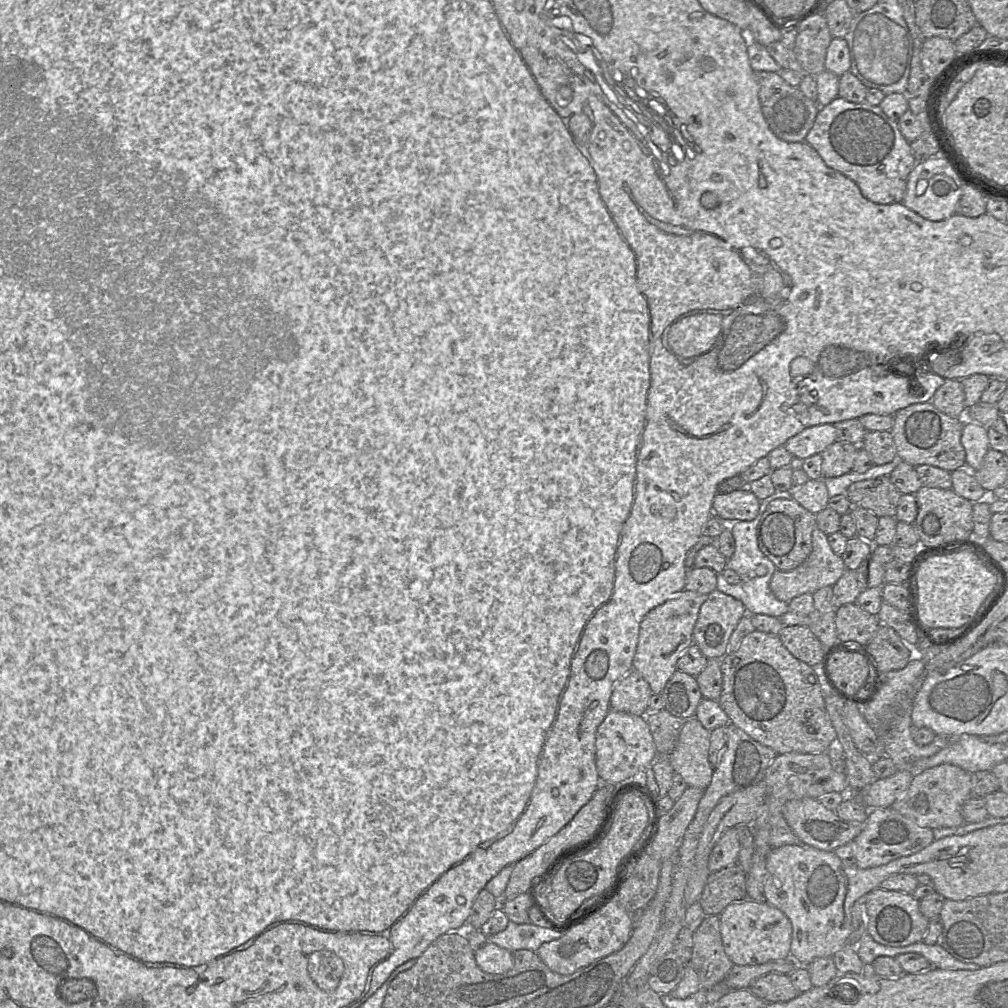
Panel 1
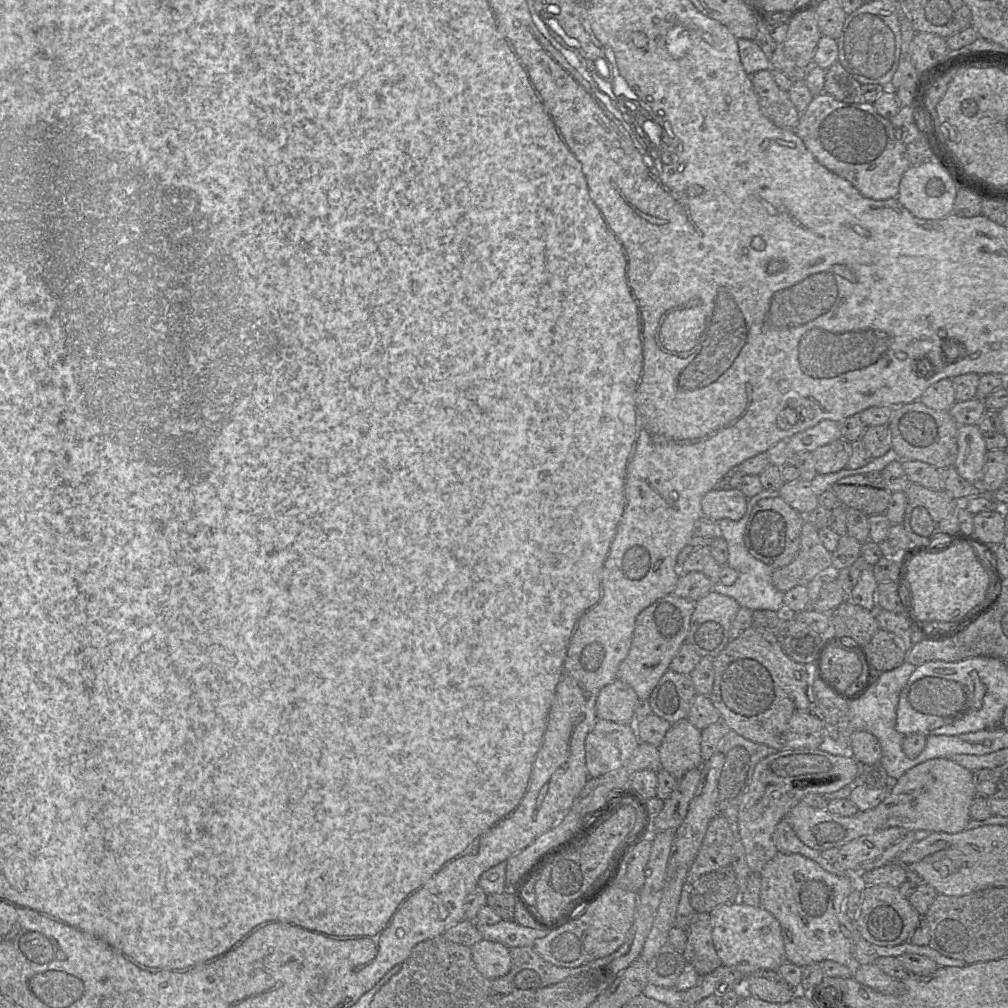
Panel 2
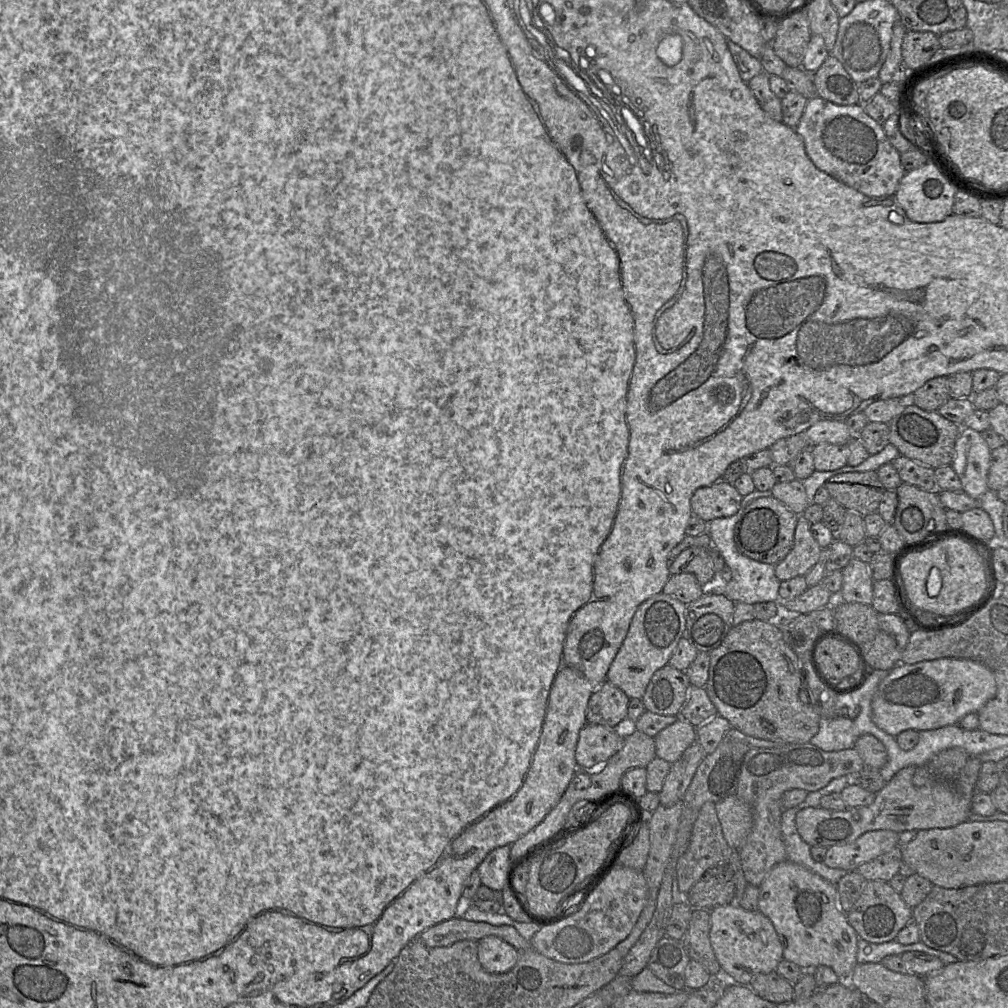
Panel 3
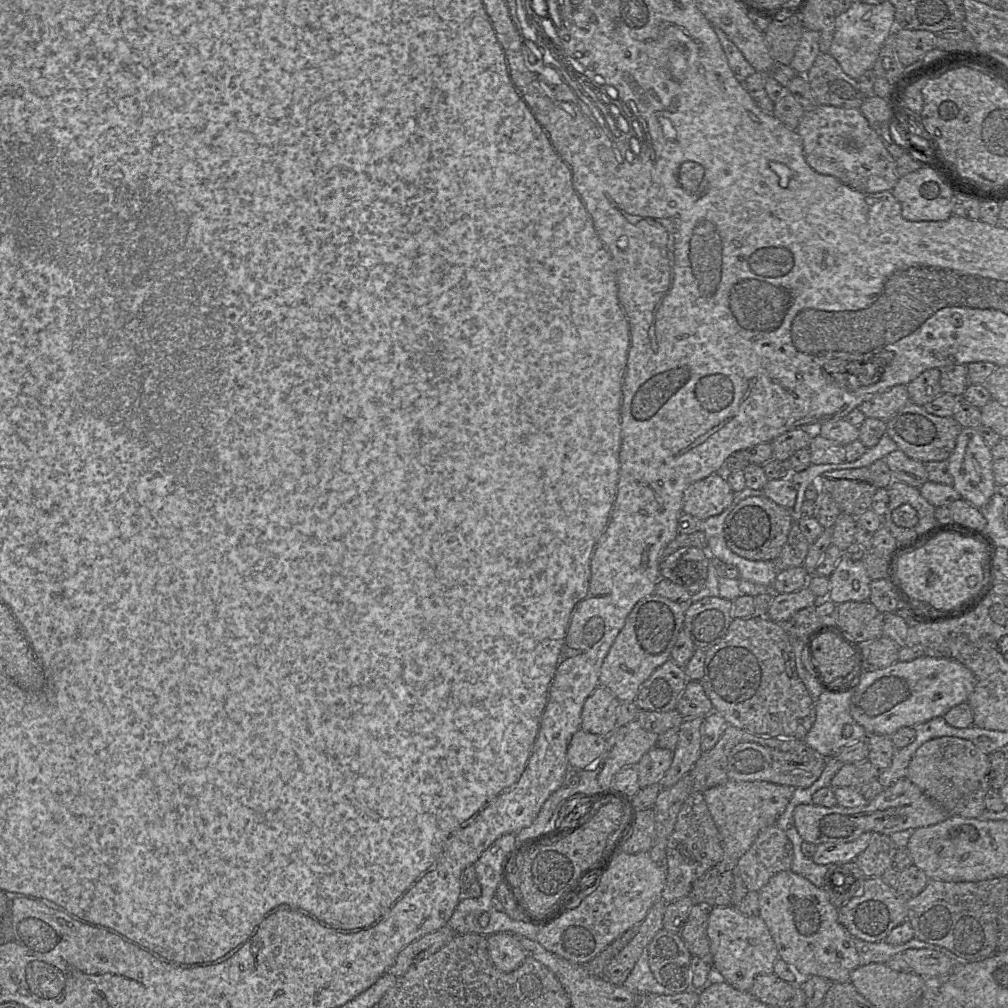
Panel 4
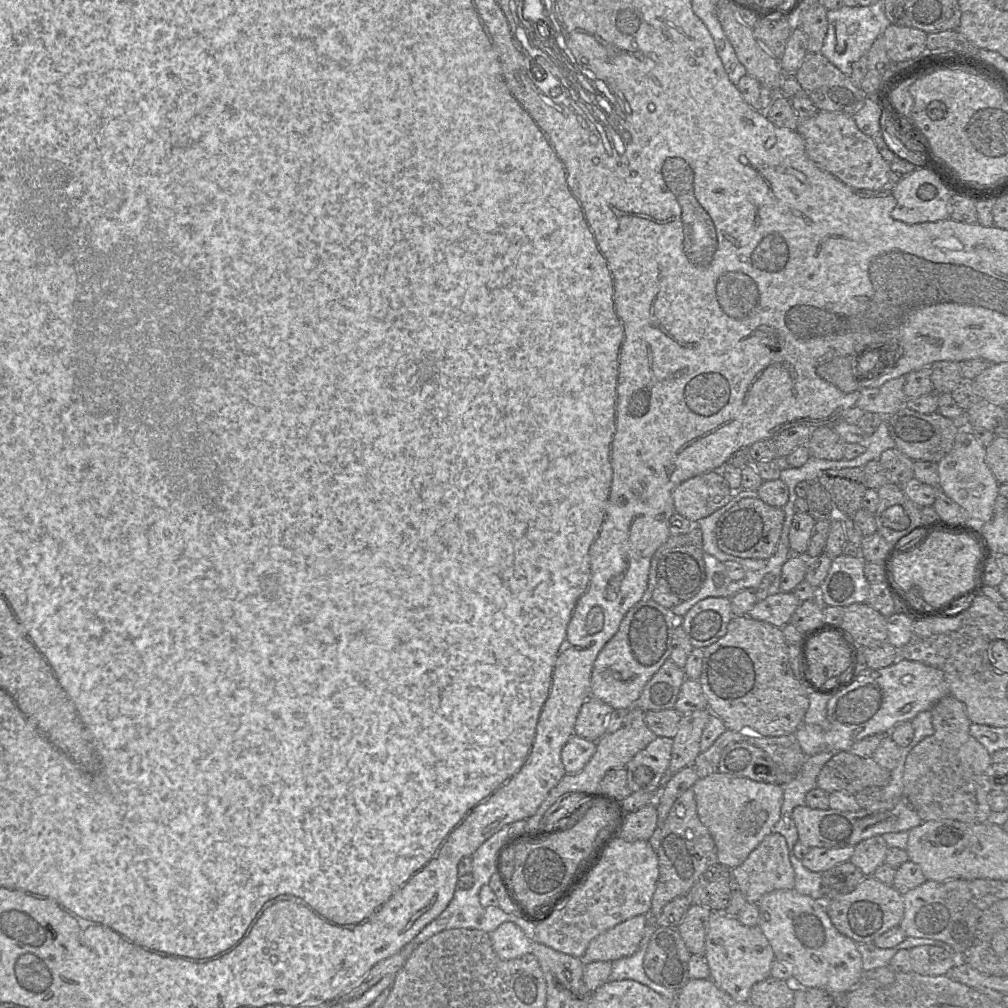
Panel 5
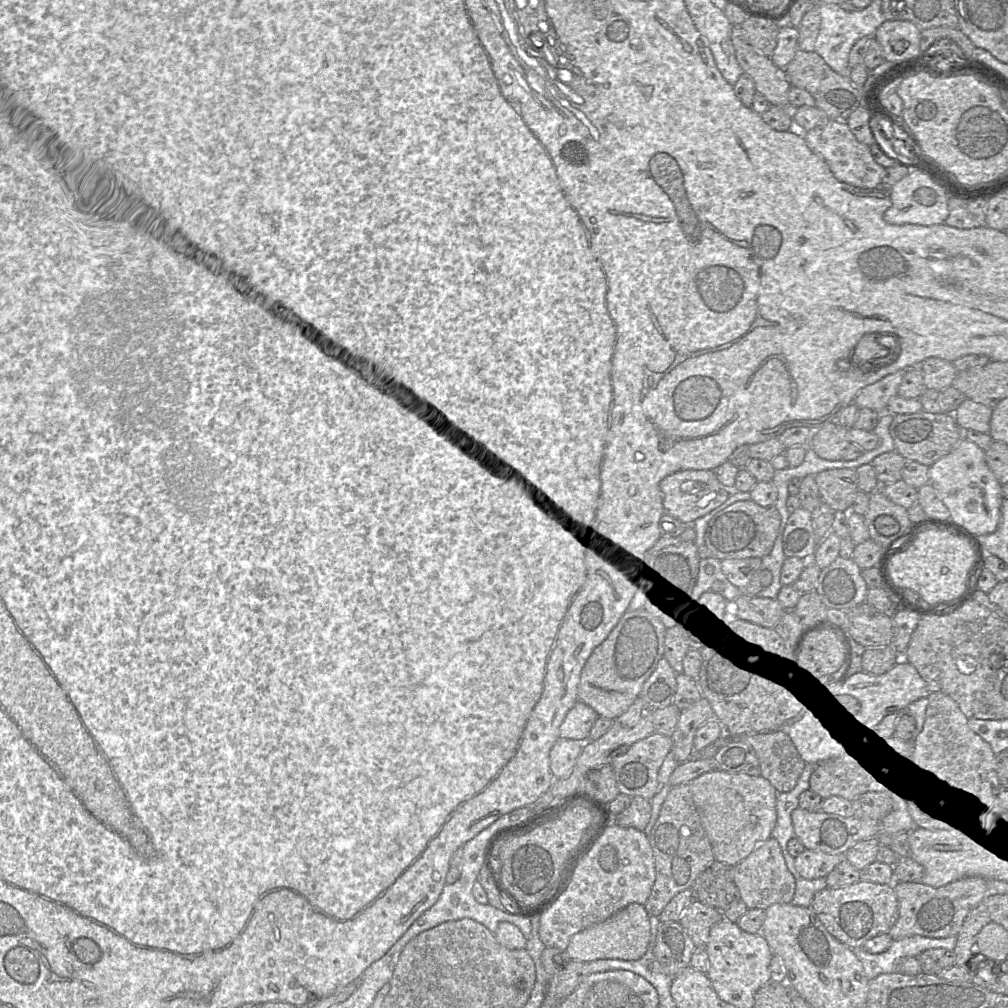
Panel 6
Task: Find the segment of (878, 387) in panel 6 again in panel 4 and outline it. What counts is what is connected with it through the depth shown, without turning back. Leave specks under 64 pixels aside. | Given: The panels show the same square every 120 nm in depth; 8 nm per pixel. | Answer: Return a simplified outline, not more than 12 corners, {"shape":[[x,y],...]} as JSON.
{"shape":[[907,385],[876,394],[858,408],[887,421],[909,401]]}

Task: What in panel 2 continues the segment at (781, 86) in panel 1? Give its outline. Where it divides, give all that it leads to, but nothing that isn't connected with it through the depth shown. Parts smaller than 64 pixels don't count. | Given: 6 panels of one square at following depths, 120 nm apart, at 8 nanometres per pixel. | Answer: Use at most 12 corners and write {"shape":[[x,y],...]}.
{"shape":[[771,70],[751,75],[762,113],[794,130],[801,114]]}

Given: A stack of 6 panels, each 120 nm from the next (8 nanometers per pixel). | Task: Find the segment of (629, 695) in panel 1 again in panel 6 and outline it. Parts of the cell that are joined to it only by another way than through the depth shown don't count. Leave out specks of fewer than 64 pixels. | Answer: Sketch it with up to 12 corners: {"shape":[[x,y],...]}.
{"shape":[[577,701],[561,723],[559,737],[588,738],[599,715]]}

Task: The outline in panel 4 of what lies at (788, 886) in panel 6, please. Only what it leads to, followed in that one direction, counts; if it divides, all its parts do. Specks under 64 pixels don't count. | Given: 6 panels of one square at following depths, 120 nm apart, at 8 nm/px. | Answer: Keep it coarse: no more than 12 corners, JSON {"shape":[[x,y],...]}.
{"shape":[[763,829],[736,867],[748,891],[791,870],[793,845]]}

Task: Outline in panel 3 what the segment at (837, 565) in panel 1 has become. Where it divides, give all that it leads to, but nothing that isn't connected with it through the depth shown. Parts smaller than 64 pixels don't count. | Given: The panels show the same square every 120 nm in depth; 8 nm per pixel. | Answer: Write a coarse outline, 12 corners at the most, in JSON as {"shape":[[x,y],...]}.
{"shape":[[800,515],[794,545],[775,565],[780,581],[805,576],[822,548]]}

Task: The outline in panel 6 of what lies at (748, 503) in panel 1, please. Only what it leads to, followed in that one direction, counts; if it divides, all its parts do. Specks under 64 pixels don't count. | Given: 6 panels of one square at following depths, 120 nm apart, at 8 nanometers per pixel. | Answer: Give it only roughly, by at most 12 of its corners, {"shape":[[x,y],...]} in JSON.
{"shape":[[713,470],[661,480],[664,513],[687,524],[724,503],[731,490]]}

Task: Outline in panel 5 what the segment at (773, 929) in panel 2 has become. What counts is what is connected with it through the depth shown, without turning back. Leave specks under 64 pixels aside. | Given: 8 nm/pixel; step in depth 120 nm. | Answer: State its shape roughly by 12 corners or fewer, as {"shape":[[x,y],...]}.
{"shape":[[713,912],[710,979],[736,1002],[770,976],[775,955],[759,926]]}

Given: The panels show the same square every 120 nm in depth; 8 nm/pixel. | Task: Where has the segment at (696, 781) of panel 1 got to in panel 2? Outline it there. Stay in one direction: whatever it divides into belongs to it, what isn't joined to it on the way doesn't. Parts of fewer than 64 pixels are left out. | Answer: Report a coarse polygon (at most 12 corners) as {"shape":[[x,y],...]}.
{"shape":[[688,718],[672,724],[658,752],[678,780],[701,769],[701,730]]}

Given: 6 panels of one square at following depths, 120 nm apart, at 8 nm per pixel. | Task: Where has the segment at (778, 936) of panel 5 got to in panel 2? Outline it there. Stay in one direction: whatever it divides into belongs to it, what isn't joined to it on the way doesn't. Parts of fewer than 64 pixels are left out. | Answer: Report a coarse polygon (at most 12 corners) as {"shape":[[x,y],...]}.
{"shape":[[778,853],[759,875],[786,961],[859,966],[853,878]]}

